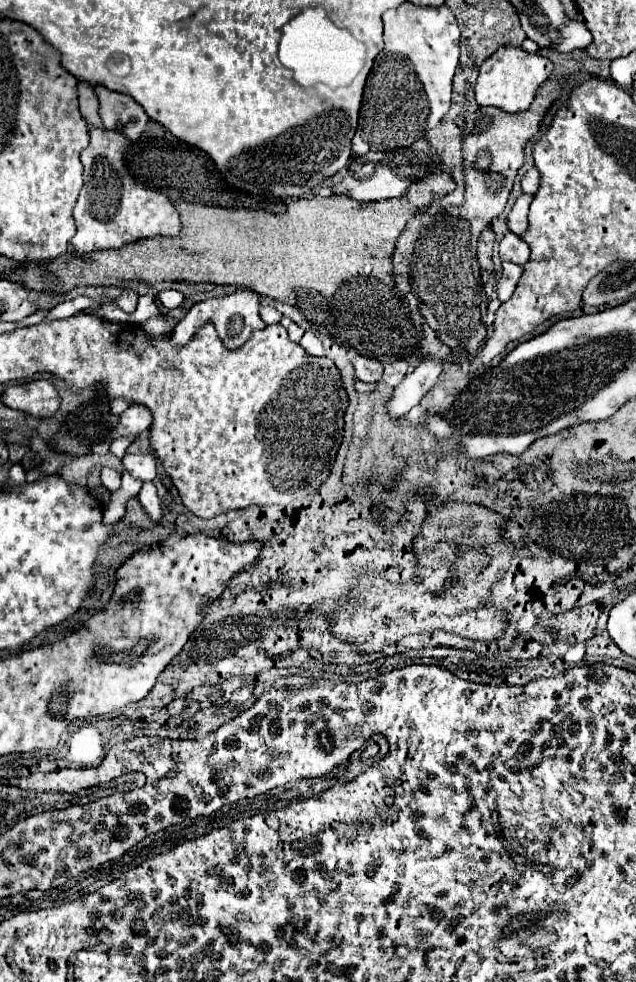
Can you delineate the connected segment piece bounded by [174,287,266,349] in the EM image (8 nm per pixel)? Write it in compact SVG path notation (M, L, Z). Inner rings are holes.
M236 287L236 291L230 293L230 295L212 297L212 299L200 301L200 303L196 303L196 305L186 313L186 317L176 325L176 329L174 329L174 341L176 341L178 345L188 343L190 337L196 333L196 329L198 329L204 321L212 321L212 323L216 325L216 331L218 331L220 339L222 339L228 347L236 349L236 347L240 347L240 345L250 337L252 331L266 327L266 323L264 323L262 317L260 317L260 299L262 299L262 297L260 297L256 291L246 289L246 287Z

